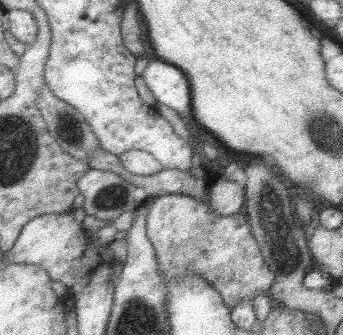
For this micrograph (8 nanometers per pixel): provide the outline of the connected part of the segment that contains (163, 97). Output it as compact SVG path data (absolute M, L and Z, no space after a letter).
M153 60L143 72L143 80L159 104L175 110L181 116L191 114L191 84L179 68Z

